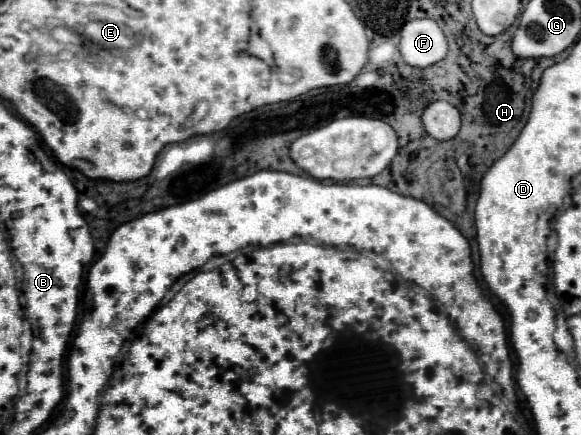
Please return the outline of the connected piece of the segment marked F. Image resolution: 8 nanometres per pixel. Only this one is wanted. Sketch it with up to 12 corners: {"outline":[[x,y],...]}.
{"outline":[[414,19],[400,33],[412,67],[430,67],[448,53],[432,19]]}

